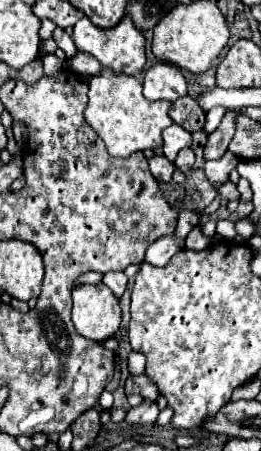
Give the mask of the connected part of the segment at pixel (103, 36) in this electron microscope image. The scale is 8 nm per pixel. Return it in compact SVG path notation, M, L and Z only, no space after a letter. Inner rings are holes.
M124 16L118 26L108 28L108 30L100 30L98 26L92 26L92 22L88 22L88 18L82 18L76 22L72 38L80 52L92 54L104 68L112 68L116 74L138 74L144 70L146 38L144 38L142 30L136 30L134 22L128 16Z

